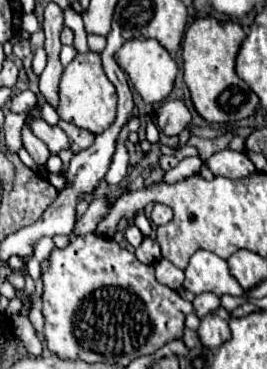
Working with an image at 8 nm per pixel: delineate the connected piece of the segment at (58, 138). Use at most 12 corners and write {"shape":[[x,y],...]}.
{"shape":[[27,115],[25,123],[49,147],[59,153],[69,147],[61,127],[41,117]]}

